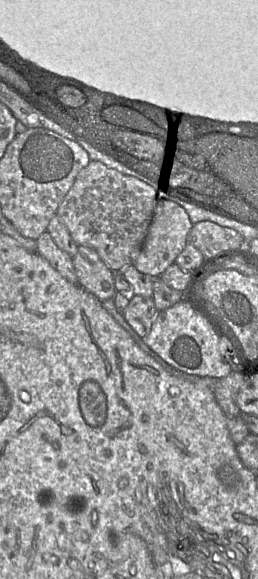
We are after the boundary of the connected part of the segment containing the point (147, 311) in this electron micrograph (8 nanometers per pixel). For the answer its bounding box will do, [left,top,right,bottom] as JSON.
[122,295,157,339]

